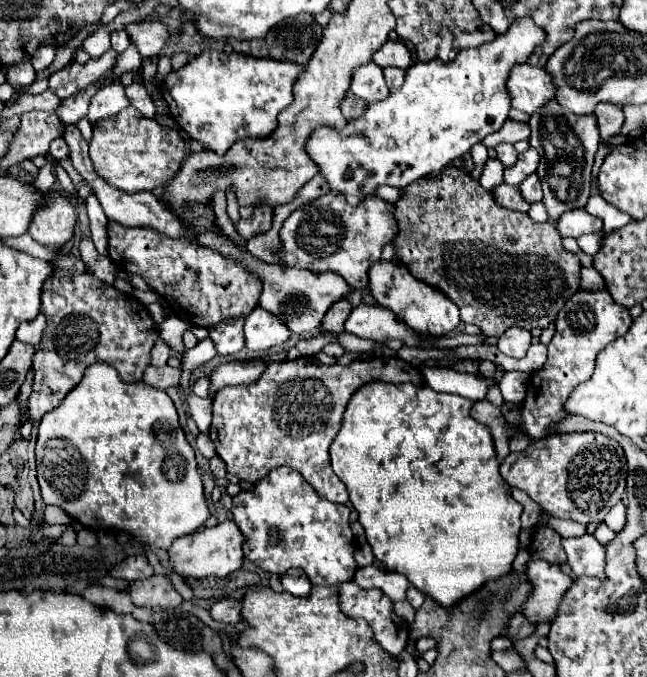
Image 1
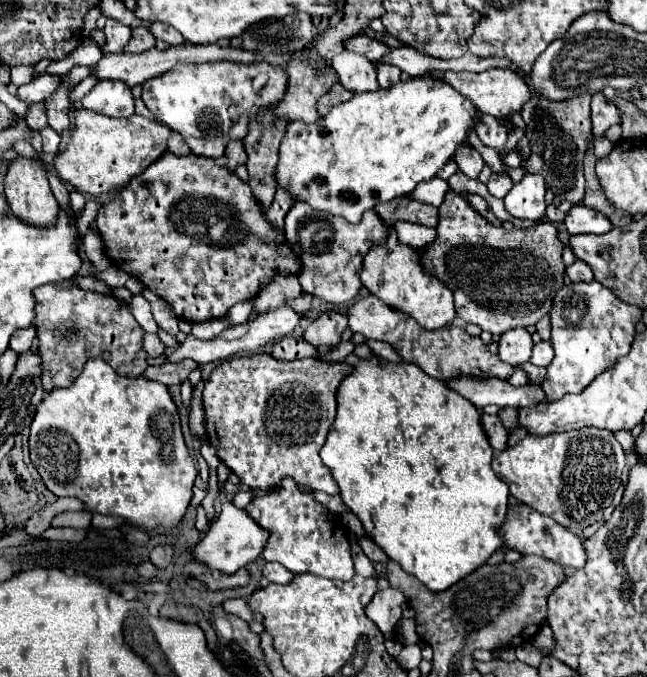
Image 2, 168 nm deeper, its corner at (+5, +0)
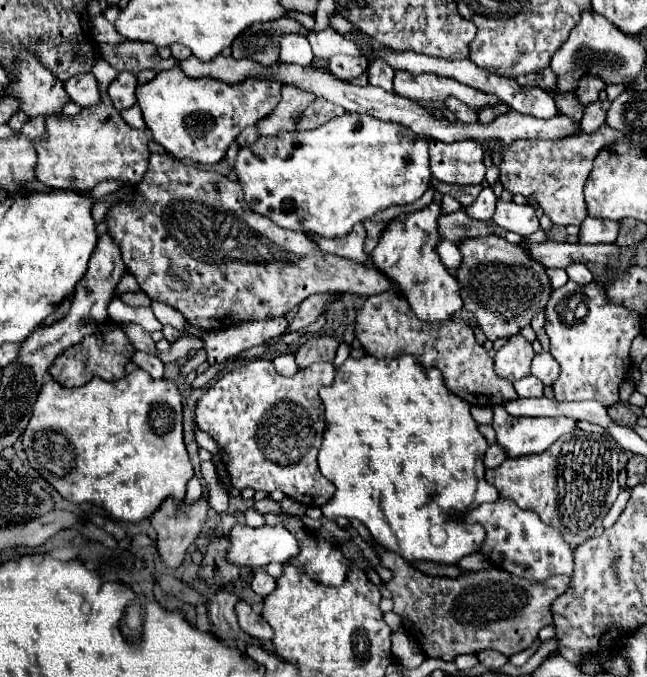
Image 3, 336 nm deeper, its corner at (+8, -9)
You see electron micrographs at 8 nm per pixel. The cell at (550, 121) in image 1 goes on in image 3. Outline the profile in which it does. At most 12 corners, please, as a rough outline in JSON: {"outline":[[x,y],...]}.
{"outline":[[599,78],[579,80],[577,100],[583,106],[593,104],[605,84]]}

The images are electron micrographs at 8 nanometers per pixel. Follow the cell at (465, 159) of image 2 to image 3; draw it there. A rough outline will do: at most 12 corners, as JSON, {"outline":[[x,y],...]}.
{"outline":[[431,140],[431,172],[465,186],[485,178],[483,146]]}

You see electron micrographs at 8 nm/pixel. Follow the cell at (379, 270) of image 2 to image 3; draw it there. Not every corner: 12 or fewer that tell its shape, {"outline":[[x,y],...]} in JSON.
{"outline":[[439,200],[397,216],[371,252],[423,322],[463,306],[435,252]]}

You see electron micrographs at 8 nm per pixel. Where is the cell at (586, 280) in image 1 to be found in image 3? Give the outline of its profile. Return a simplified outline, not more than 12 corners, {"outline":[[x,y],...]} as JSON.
{"outline":[[581,262],[567,266],[569,280],[589,284],[591,272]]}

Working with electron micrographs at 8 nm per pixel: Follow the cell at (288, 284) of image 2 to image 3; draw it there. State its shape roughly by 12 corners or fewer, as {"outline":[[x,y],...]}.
{"outline":[[287,318],[239,322],[201,340],[221,364],[281,336]]}

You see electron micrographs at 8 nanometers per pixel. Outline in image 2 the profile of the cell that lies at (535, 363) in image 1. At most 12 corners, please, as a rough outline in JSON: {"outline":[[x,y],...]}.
{"outline":[[550,341],[534,345],[530,363],[548,367],[554,359]]}

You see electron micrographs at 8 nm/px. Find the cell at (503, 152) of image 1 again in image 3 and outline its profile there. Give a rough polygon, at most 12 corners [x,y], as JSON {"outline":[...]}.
{"outline":[[445,100],[445,106],[465,124],[479,122],[477,112],[467,104]]}

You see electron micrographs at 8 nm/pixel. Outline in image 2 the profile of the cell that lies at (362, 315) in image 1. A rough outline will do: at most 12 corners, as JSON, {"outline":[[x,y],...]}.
{"outline":[[376,295],[348,327],[434,379],[508,379],[514,367],[462,327],[434,331]]}

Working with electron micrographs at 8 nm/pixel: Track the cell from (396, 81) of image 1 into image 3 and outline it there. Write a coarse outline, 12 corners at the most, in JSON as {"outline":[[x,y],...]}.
{"outline":[[383,60],[369,64],[369,84],[391,92],[395,70]]}

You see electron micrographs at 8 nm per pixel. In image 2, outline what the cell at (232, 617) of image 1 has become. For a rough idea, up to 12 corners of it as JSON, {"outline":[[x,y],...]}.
{"outline":[[244,599],[222,603],[228,613],[248,623],[256,621],[256,613]]}

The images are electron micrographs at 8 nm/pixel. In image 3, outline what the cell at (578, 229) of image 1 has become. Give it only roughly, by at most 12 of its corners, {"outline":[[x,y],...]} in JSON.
{"outline":[[587,216],[579,226],[581,244],[615,242],[619,222]]}

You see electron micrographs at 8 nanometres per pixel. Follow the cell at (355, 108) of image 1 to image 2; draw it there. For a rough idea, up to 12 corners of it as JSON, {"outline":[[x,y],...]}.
{"outline":[[338,83],[330,87],[322,99],[318,99],[316,109],[326,115],[334,105],[338,105]]}

